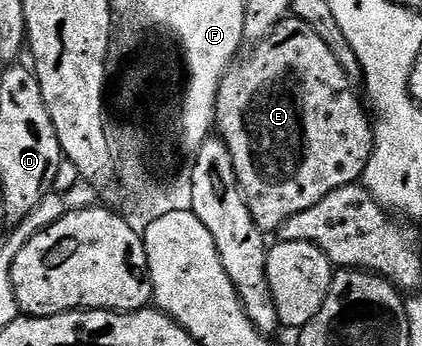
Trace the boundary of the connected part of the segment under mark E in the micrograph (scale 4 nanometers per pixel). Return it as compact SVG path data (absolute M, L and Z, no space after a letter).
M289 16L274 28L274 32L270 32L270 36L260 39L251 49L248 58L241 57L235 65L224 73L224 79L218 88L218 96L216 97L215 129L230 152L234 172L238 176L238 184L242 188L244 199L250 208L250 216L254 216L254 224L259 230L276 232L279 231L280 226L287 218L310 208L314 204L318 204L318 200L330 196L330 192L334 192L343 186L359 183L364 177L364 169L366 164L370 164L370 156L376 147L376 132L369 111L368 114L364 111L365 103L362 98L362 103L360 103L359 96L352 91L354 82L348 78L342 65L338 64L338 60L334 58L330 48L326 46L322 37L314 32L314 28L310 24L304 23L295 16Z

